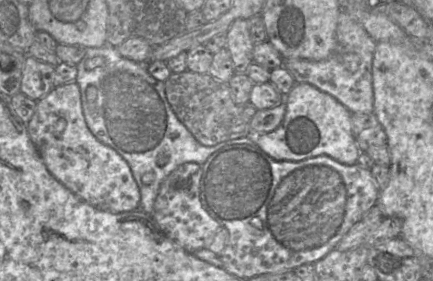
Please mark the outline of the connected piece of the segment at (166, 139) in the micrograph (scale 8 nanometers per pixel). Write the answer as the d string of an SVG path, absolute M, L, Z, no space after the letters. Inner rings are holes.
M109 45L100 48L86 48L84 57L76 65L75 83L80 87L83 113L88 128L102 144L116 151L128 163L140 190L139 209L151 215L160 185L172 171L189 162L201 166L211 154L223 148L227 143L203 146L197 142L173 112L166 98L164 82L153 78L147 71L147 66L148 63L126 59L115 47ZM163 154L168 157L168 162L164 166L159 166L157 160ZM144 172L154 175L150 184L142 182Z

